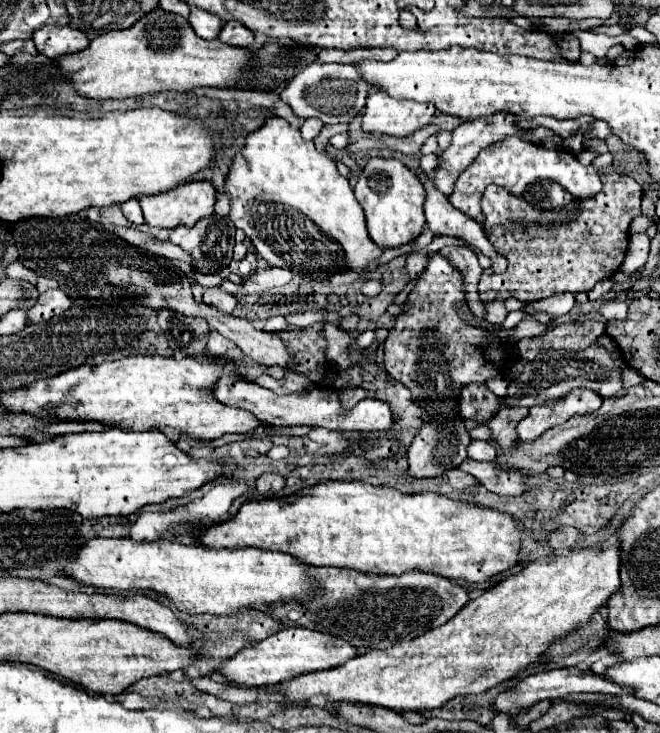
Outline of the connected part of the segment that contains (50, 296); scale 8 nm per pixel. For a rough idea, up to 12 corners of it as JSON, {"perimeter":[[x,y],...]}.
{"perimeter":[[61,289],[39,295],[27,311],[27,325],[45,323],[71,307]]}

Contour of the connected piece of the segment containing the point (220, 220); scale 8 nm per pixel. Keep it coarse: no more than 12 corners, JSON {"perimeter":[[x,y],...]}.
{"perimeter":[[209,215],[169,239],[197,271],[219,273],[233,259],[235,225]]}

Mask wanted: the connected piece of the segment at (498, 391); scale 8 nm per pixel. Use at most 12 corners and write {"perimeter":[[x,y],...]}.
{"perimeter":[[503,374],[486,385],[498,397],[506,395],[508,381]]}

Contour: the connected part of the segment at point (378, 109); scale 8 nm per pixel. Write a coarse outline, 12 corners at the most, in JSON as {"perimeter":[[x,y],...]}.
{"perimeter":[[367,97],[363,131],[407,137],[429,125],[433,103]]}

